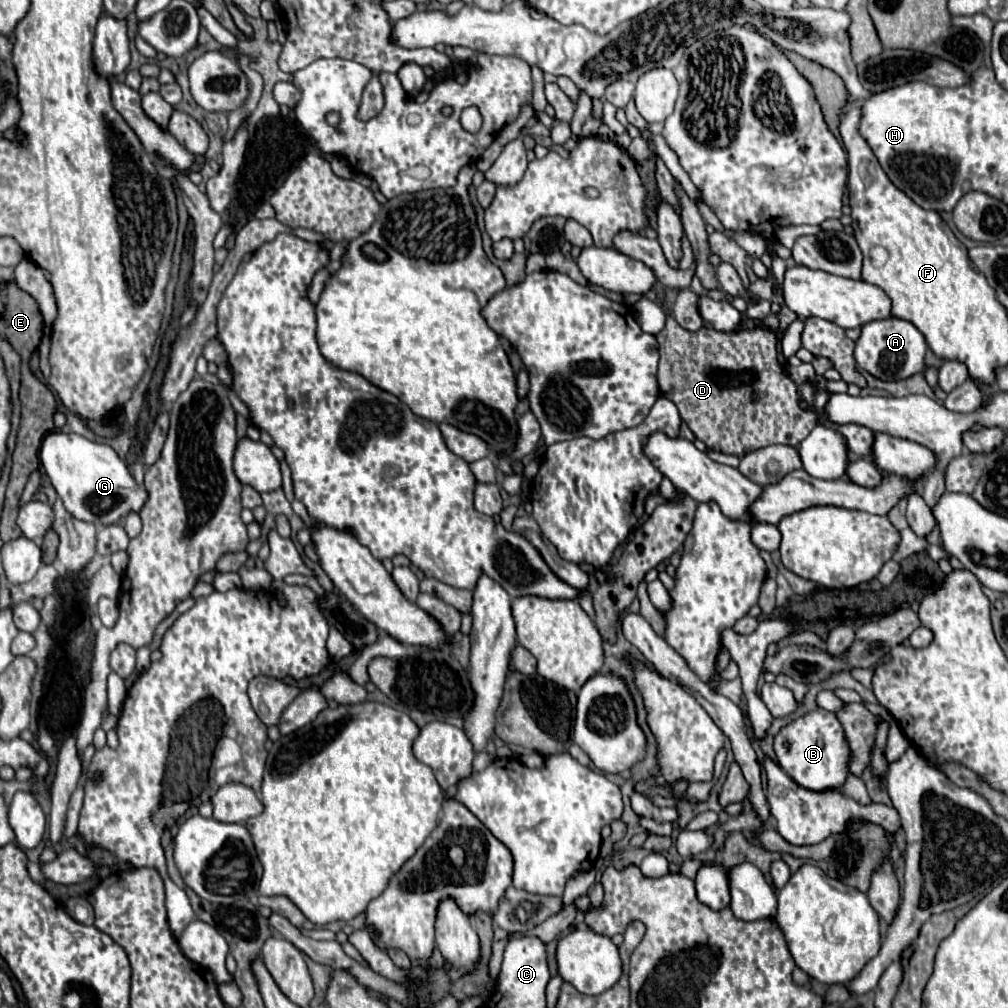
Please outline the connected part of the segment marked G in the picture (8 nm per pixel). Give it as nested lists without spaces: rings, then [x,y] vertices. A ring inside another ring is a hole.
[[[53,431],[41,443],[41,465],[47,471],[65,509],[81,521],[95,525],[121,523],[131,511],[139,513],[147,503],[147,489],[135,481],[127,463],[111,445],[89,441],[75,433]]]

